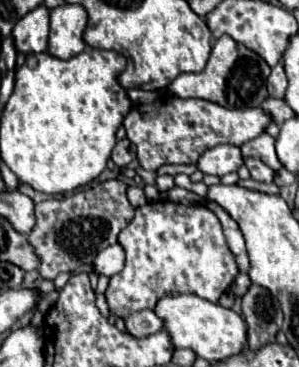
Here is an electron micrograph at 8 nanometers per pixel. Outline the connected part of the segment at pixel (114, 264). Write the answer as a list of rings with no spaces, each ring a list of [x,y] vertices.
[[[119,243],[109,245],[107,249],[103,249],[103,251],[95,257],[93,265],[95,265],[97,275],[111,277],[111,275],[119,273],[119,271],[123,269],[123,265],[125,265],[125,253],[123,253],[123,247],[121,247]]]

